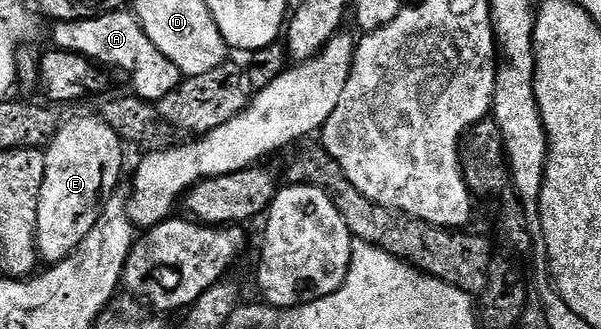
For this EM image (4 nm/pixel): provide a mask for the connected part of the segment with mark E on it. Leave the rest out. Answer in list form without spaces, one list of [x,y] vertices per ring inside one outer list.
[[[92,114],[92,116],[76,116],[73,120],[65,119],[60,125],[58,134],[48,143],[48,147],[44,152],[45,156],[45,177],[42,181],[42,190],[40,201],[37,208],[37,228],[36,228],[36,250],[41,261],[45,260],[45,265],[51,266],[64,260],[67,256],[71,256],[76,251],[76,247],[80,245],[86,238],[86,234],[90,234],[90,230],[94,230],[94,226],[100,221],[100,212],[104,209],[105,200],[117,195],[118,188],[116,183],[120,180],[120,171],[124,168],[124,148],[120,136],[116,131],[108,125],[99,114]]]

